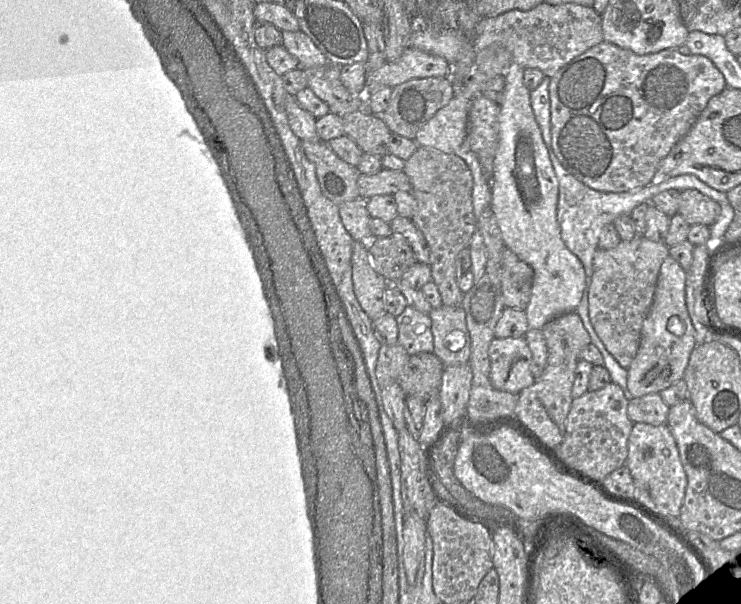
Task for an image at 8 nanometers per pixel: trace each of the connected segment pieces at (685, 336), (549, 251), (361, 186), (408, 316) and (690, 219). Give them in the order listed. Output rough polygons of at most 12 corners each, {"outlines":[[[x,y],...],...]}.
{"outlines":[[[669,255],[628,368],[631,398],[684,379],[697,346]],[[507,69],[491,209],[534,272],[530,329],[575,311],[584,266],[557,221],[559,183]],[[385,168],[360,174],[363,200],[411,189],[403,170]],[[407,305],[396,316],[398,344],[409,355],[434,351],[429,314]],[[696,189],[681,191],[678,214],[710,227],[720,205]]]}

